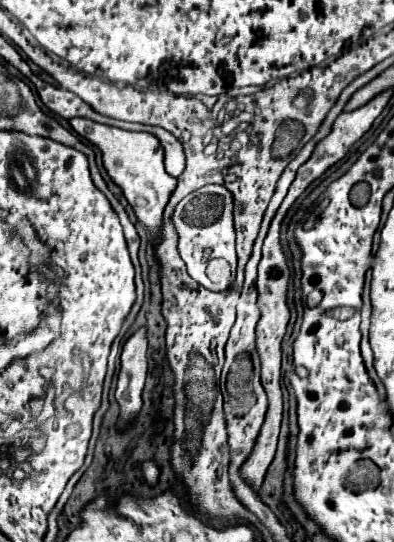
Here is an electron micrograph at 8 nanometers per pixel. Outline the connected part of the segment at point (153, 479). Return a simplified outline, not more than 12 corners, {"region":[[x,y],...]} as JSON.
{"region":[[154,460],[142,464],[144,480],[150,486],[158,484],[160,466]]}

